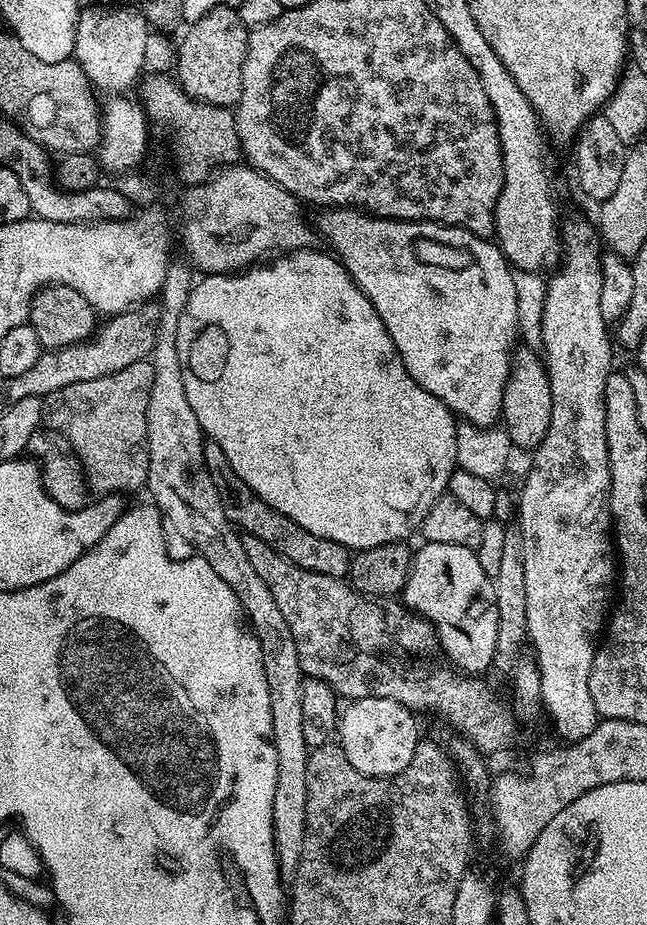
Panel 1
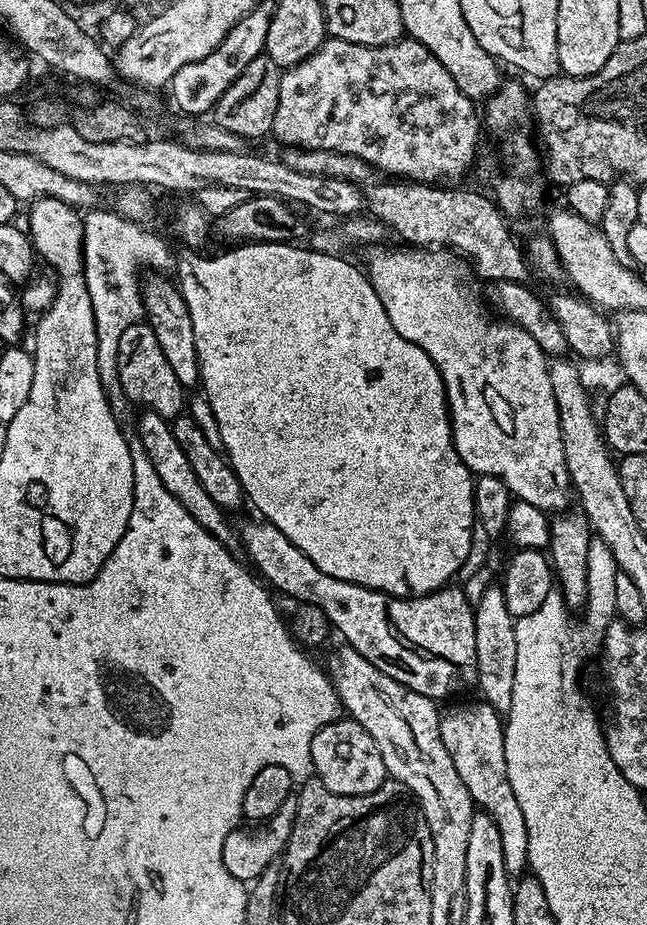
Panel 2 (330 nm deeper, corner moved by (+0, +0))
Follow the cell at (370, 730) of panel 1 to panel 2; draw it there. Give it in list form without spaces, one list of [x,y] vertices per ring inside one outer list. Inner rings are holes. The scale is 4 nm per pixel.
[[[341,718],[322,726],[318,734],[314,734],[310,754],[315,779],[320,780],[326,790],[339,796],[365,796],[381,788],[389,779],[374,738],[370,738],[370,734],[351,718]]]

